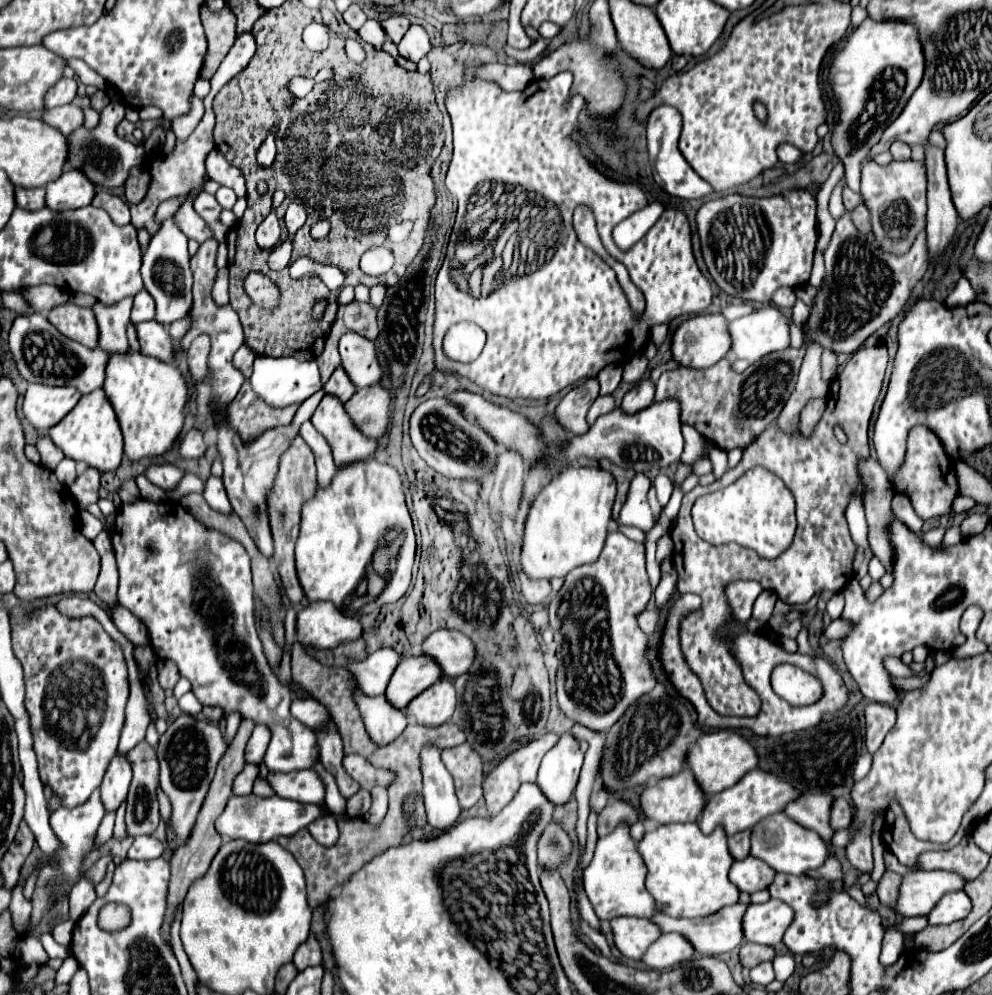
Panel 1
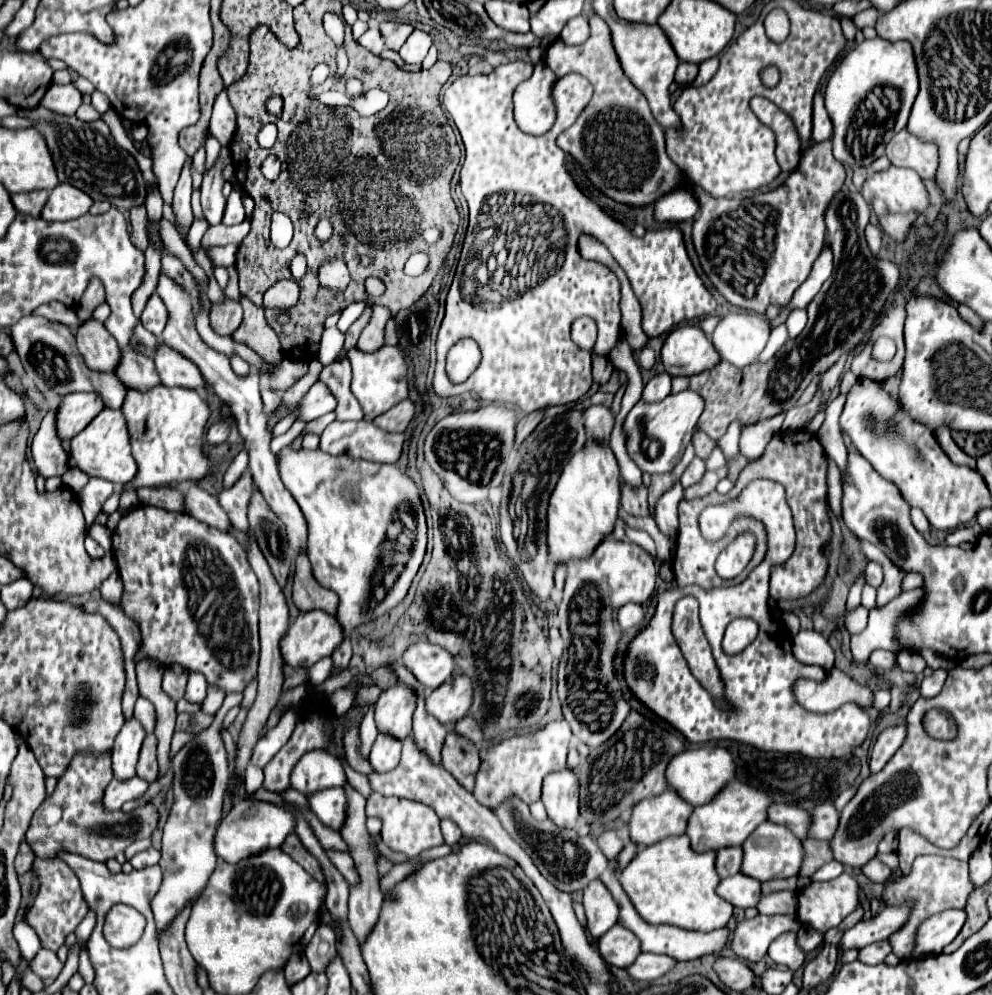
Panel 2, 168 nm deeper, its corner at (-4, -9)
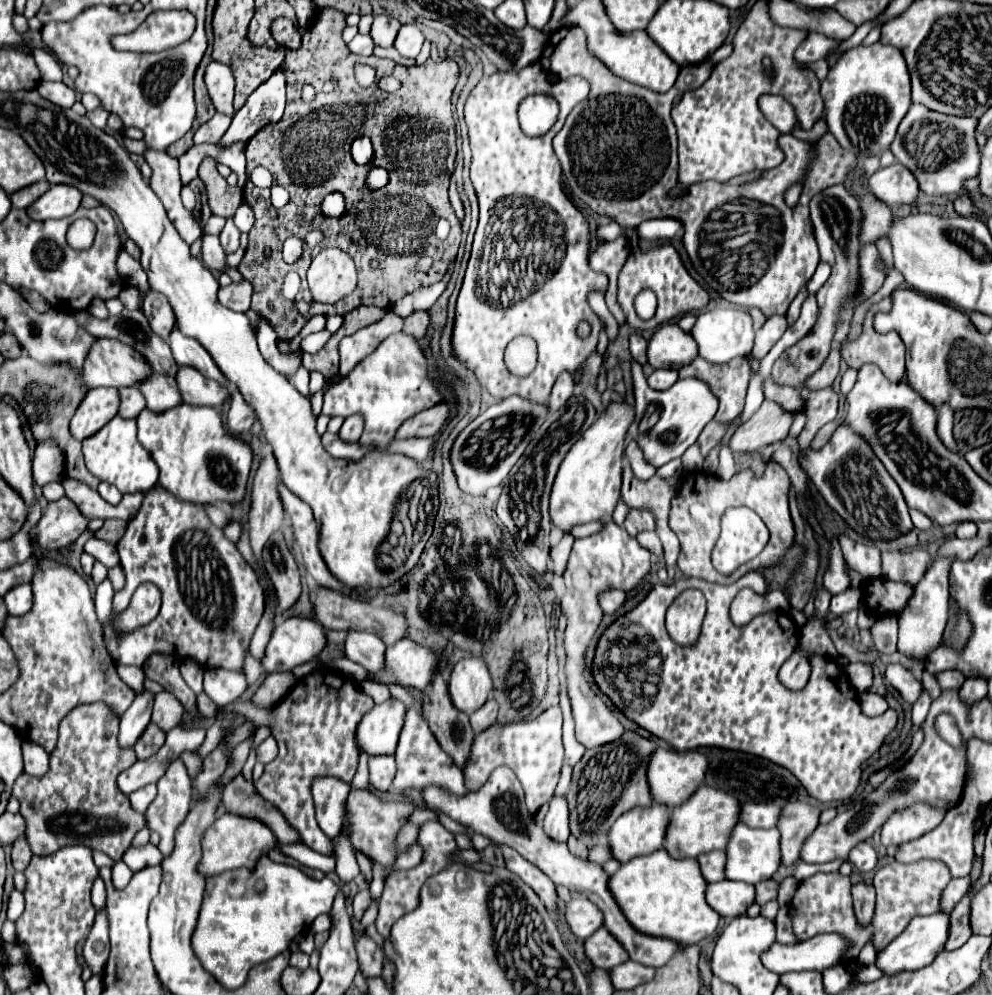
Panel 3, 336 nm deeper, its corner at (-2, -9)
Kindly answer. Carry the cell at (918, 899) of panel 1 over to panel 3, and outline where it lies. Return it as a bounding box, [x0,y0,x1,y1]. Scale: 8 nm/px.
[762,934,852,974]

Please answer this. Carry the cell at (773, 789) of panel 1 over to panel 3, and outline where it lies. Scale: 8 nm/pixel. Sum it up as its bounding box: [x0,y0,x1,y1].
[666,786,742,858]

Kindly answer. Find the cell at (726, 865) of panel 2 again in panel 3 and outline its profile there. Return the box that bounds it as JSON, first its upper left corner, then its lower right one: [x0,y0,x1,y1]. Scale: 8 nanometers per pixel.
[698,850,726,882]

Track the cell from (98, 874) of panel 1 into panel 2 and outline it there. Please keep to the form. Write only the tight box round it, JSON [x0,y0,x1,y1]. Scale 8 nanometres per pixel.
[124,837,152,861]

